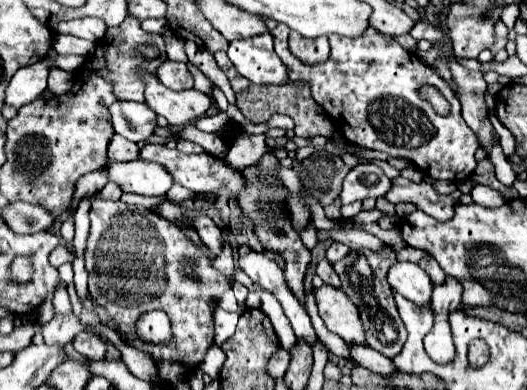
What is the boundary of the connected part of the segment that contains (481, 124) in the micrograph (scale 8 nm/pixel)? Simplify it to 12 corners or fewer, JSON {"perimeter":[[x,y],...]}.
{"perimeter":[[451,56],[463,118],[491,152],[493,126],[487,118],[487,82]]}

